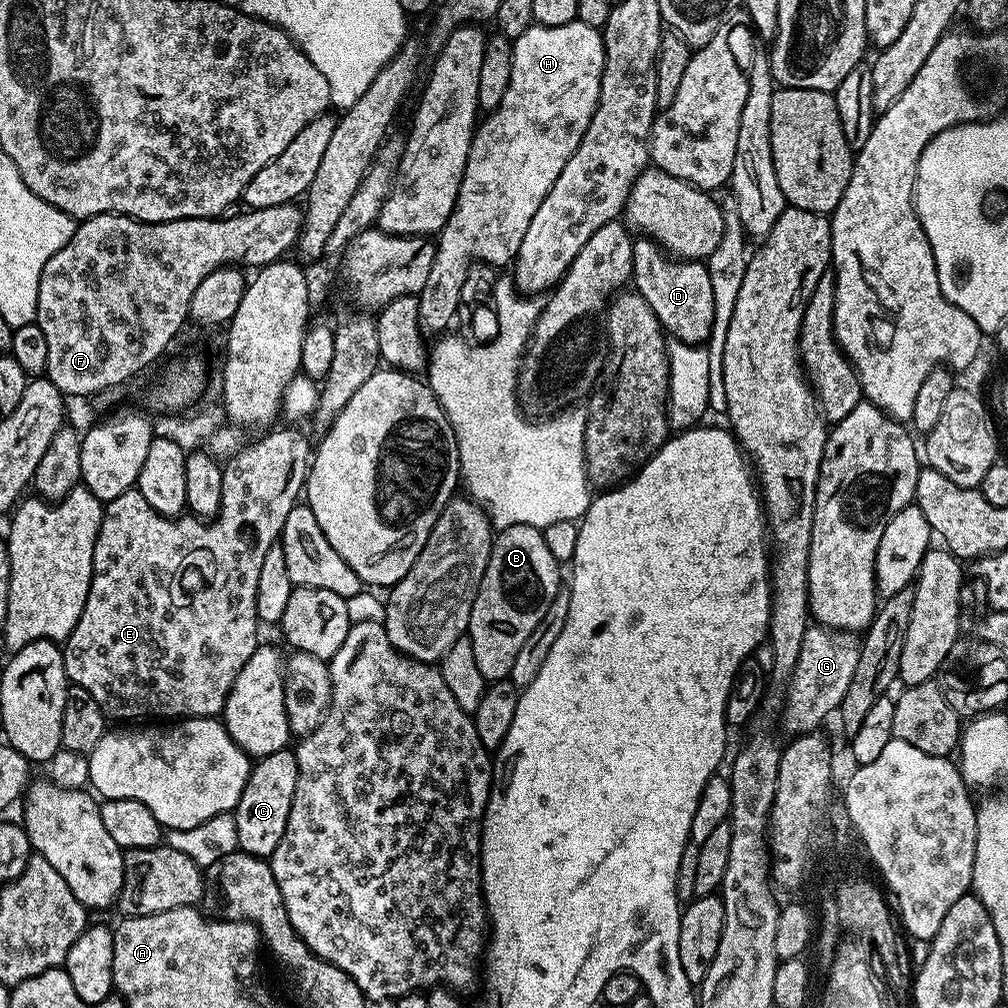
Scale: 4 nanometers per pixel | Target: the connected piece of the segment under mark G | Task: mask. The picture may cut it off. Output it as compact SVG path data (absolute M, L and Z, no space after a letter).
M809 626L794 674L788 683L788 699L782 709L782 728L788 734L817 731L823 725L826 714L840 707L842 698L846 698L846 690L850 690L850 678L854 678L854 670L858 666L860 645L861 641L853 633Z

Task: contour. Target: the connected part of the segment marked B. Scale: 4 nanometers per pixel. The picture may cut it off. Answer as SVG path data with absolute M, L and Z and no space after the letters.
M519 524L501 528L495 533L490 562L474 598L466 633L466 639L474 646L474 659L485 681L495 682L511 677L514 658L522 642L526 642L534 626L546 618L550 602L554 602L562 590L560 568L561 561L550 554L541 529Z

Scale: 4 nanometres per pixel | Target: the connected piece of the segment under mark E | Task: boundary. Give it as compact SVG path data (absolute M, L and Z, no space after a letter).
M284 426L288 428L273 427L273 432L265 431L264 437L254 444L245 443L243 448L223 465L222 474L222 506L216 517L208 523L191 515L184 514L179 518L163 516L142 498L138 490L118 494L118 498L104 504L104 517L98 538L94 542L94 562L92 563L92 581L90 590L86 594L86 606L78 618L78 626L63 641L64 673L75 687L86 690L94 702L104 711L105 717L112 716L116 722L136 722L139 716L168 716L164 718L191 718L194 716L207 716L216 718L223 713L224 703L234 686L234 678L238 678L238 670L246 666L250 654L258 647L256 640L256 599L258 598L258 573L262 571L262 562L266 559L266 550L277 543L280 531L284 528L286 514L301 499L306 488L310 461L314 455L313 445L299 432L299 427Z

